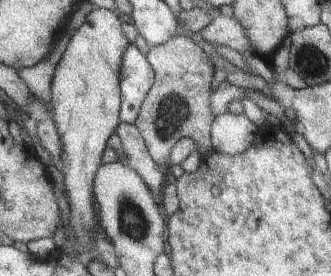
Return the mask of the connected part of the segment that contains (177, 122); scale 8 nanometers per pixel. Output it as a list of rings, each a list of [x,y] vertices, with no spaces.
[[[181,34],[170,38],[165,44],[150,47],[147,58],[156,72],[156,84],[145,99],[136,125],[142,132],[153,160],[171,179],[176,172],[169,160],[173,146],[181,138],[191,136],[196,142],[202,143],[205,154],[215,152],[212,143],[214,121],[211,114],[211,94],[218,73],[204,48],[193,38]]]

